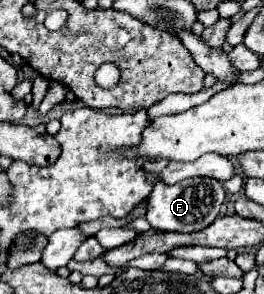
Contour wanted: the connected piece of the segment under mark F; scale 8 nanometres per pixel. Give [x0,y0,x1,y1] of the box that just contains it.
[146,178,224,232]

